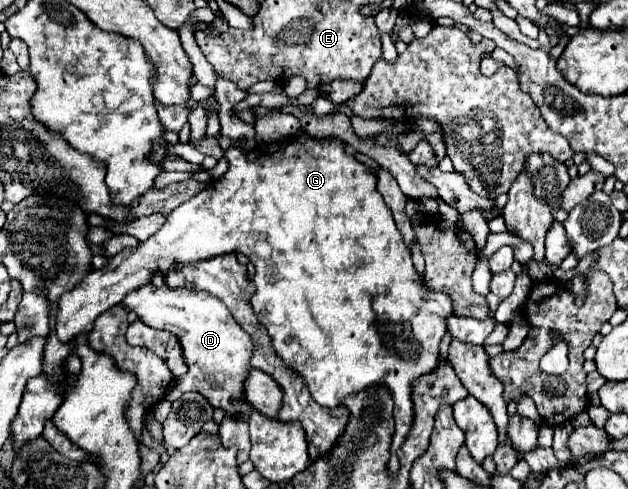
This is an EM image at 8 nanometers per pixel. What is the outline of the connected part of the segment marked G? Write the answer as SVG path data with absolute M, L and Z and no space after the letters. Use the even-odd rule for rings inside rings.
M294 136L282 142L258 144L250 152L228 148L224 156L228 170L222 174L222 182L212 182L204 192L180 204L146 242L122 250L104 268L92 270L78 288L58 298L54 326L58 338L66 344L70 338L90 332L102 312L120 304L128 292L148 284L154 270L166 274L172 264L194 264L210 256L242 252L256 270L252 276L256 292L250 302L258 320L272 336L274 350L302 376L320 406L334 408L348 394L364 390L368 384L386 384L392 390L398 414L390 472L398 472L396 450L412 428L412 382L428 374L436 364L438 346L446 332L446 316L452 314L452 300L446 294L430 292L422 284L392 212L376 190L376 172L346 154L342 140L328 136L326 140L308 138L300 142Z

